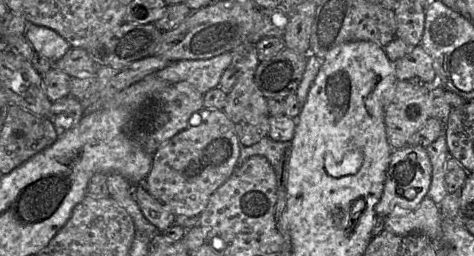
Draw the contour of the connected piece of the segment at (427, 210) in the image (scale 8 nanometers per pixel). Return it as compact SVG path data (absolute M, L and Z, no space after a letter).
M426 196L407 214L385 218L383 229L398 236L421 232L430 240L439 240L442 237L442 228L438 205Z

